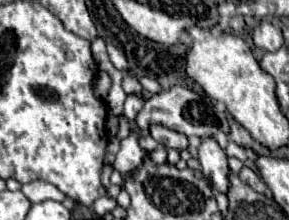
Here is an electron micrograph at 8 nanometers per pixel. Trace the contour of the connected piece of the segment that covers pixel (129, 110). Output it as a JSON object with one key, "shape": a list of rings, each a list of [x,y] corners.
{"shape":[[[127,96],[123,116],[129,120],[131,128],[135,128],[135,116],[139,114],[139,110],[141,110],[141,108],[143,108],[143,100],[141,100],[141,98],[137,98],[137,96]]]}

